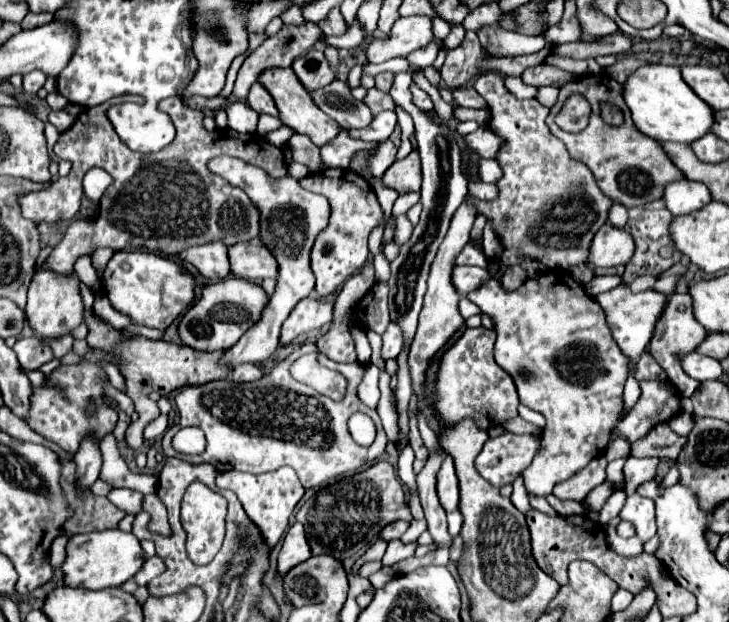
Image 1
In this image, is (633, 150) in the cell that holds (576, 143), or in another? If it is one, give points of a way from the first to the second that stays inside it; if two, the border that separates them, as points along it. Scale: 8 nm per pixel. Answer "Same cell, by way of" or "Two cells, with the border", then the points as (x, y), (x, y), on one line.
Same cell, by way of (605, 155)

